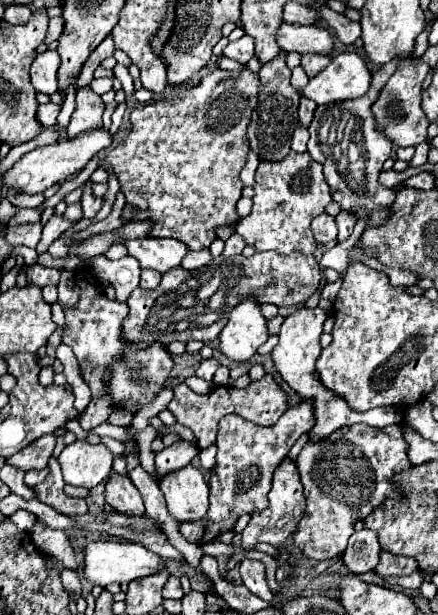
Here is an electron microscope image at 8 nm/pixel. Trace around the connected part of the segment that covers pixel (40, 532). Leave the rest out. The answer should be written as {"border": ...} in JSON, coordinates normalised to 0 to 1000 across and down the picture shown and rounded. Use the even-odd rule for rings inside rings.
{"border":[[[80,852],[71,859],[71,875],[80,881],[80,888],[103,898],[103,901],[116,901],[121,907],[130,907],[135,914],[148,914],[153,924],[180,924],[185,917],[185,904],[171,901],[171,894],[158,888],[158,878],[153,878],[153,868],[144,862],[116,862],[98,852]]]}

